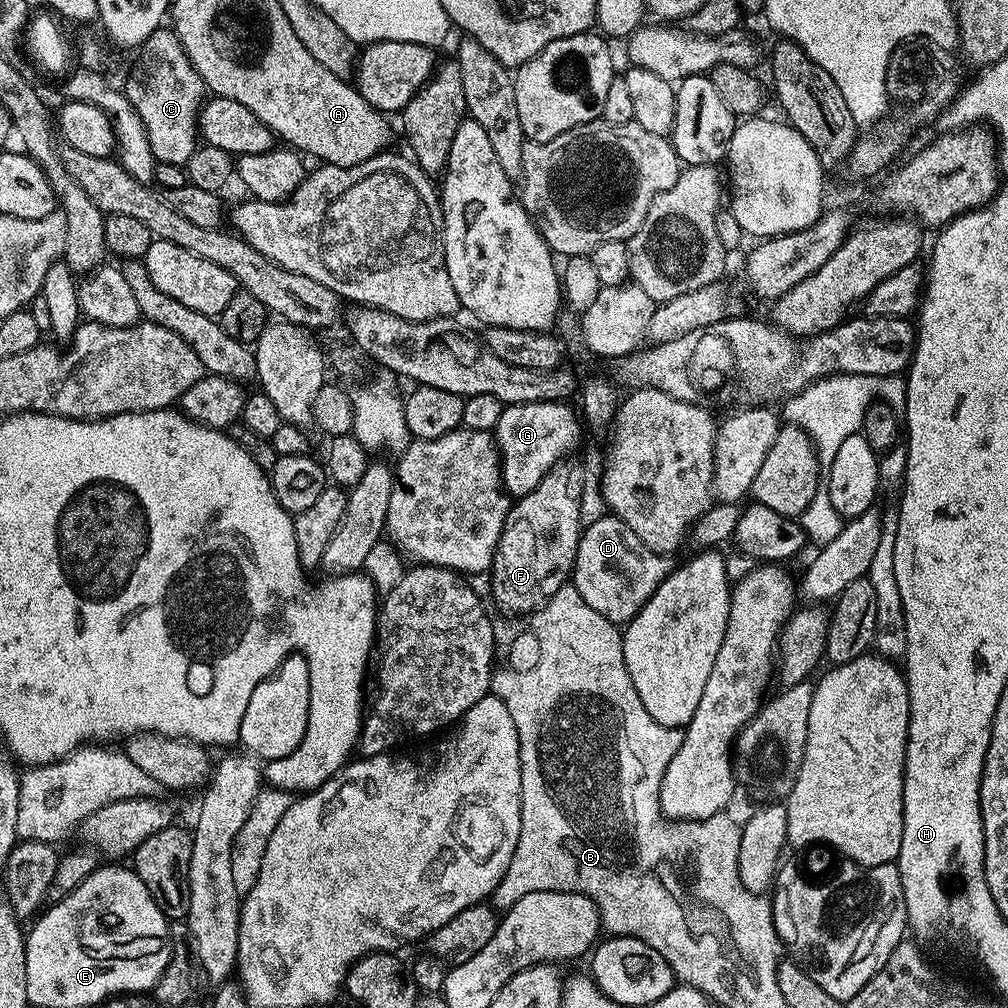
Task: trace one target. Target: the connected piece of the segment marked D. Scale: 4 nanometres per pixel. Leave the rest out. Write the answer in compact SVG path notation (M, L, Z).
M605 514L583 527L570 577L582 600L617 626L627 625L676 567L671 555L650 550L626 522Z

